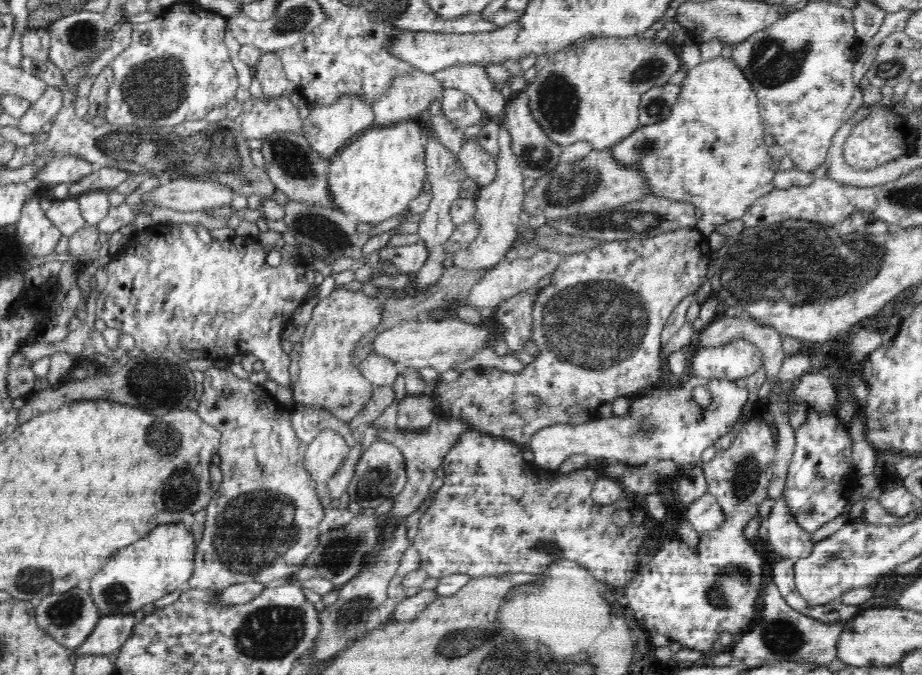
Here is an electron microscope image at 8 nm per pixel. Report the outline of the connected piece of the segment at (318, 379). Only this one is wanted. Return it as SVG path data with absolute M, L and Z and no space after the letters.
M338 285L329 296L318 301L297 354L300 372L293 388L295 403L326 408L347 424L357 420L371 399L373 386L366 378L360 378L361 372L352 363L352 354L381 323L382 307L379 296L368 297L361 290L350 291Z

